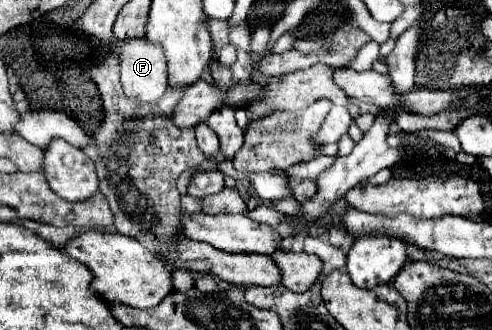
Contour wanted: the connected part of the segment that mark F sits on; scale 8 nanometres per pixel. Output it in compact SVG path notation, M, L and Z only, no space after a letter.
M146 37L142 39L128 39L120 49L120 65L122 65L122 87L124 95L134 103L154 103L162 99L168 89L168 73L166 73L166 59L160 47L150 45Z

